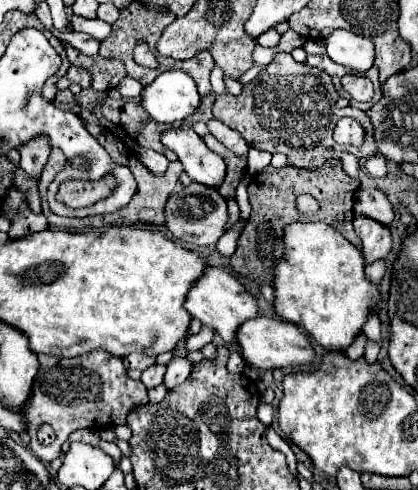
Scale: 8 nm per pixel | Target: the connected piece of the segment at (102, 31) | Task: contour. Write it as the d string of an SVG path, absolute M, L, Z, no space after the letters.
M73 16L73 30L77 32L85 32L89 36L93 36L95 40L105 40L105 36L109 36L111 32L111 24L95 18L95 20L83 20L79 16Z

